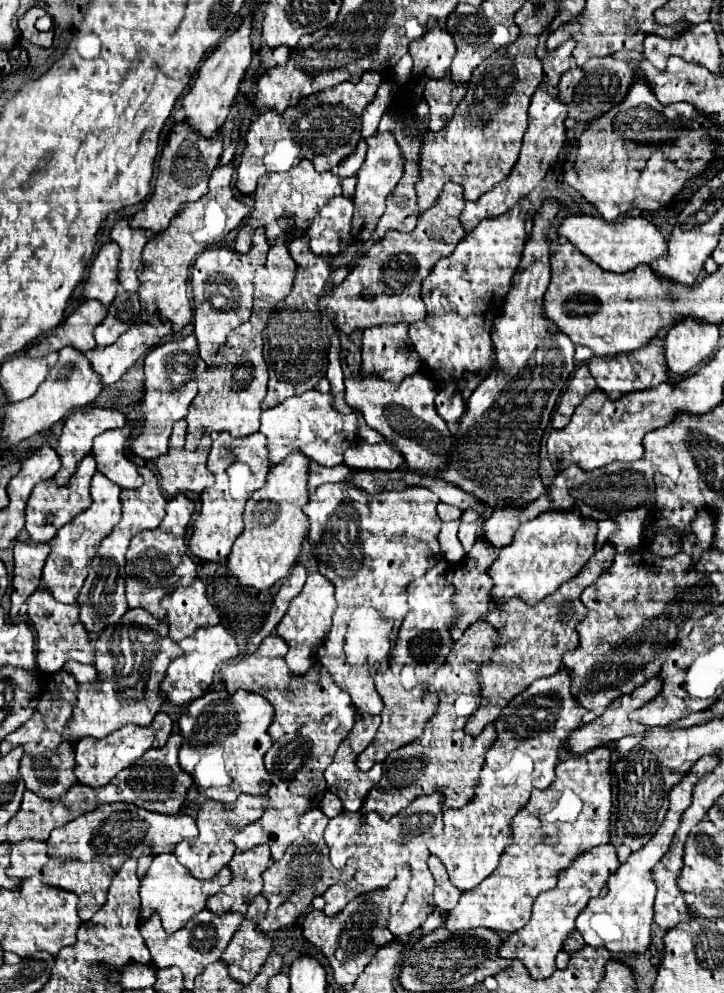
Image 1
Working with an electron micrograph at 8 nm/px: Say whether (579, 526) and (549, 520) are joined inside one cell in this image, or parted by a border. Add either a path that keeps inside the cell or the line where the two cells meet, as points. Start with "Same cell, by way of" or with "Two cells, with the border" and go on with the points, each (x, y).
Same cell, by way of (562, 524)

